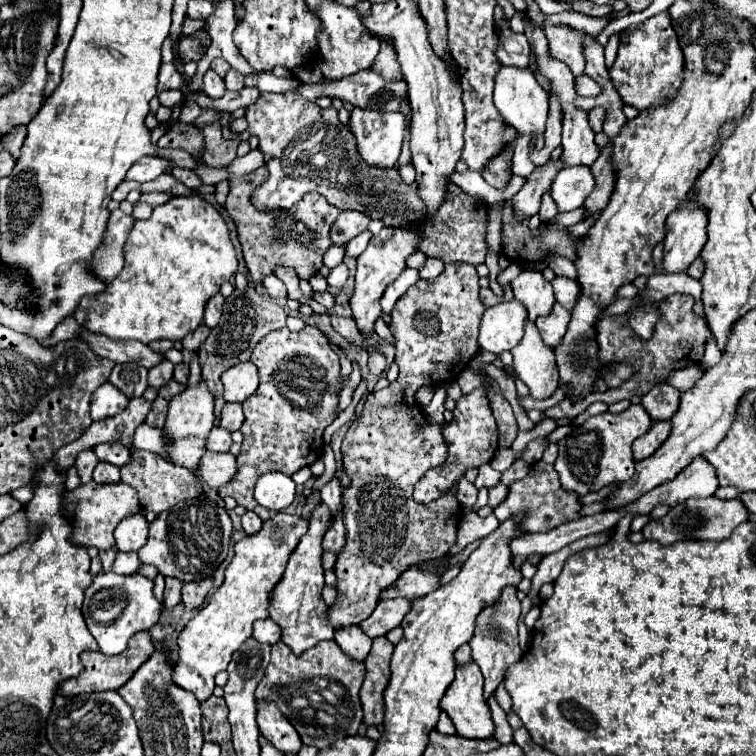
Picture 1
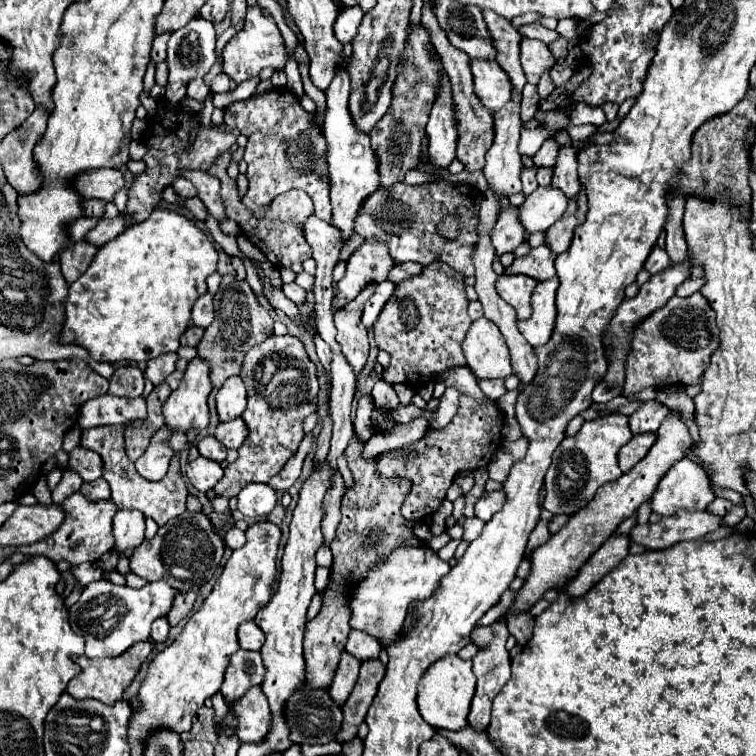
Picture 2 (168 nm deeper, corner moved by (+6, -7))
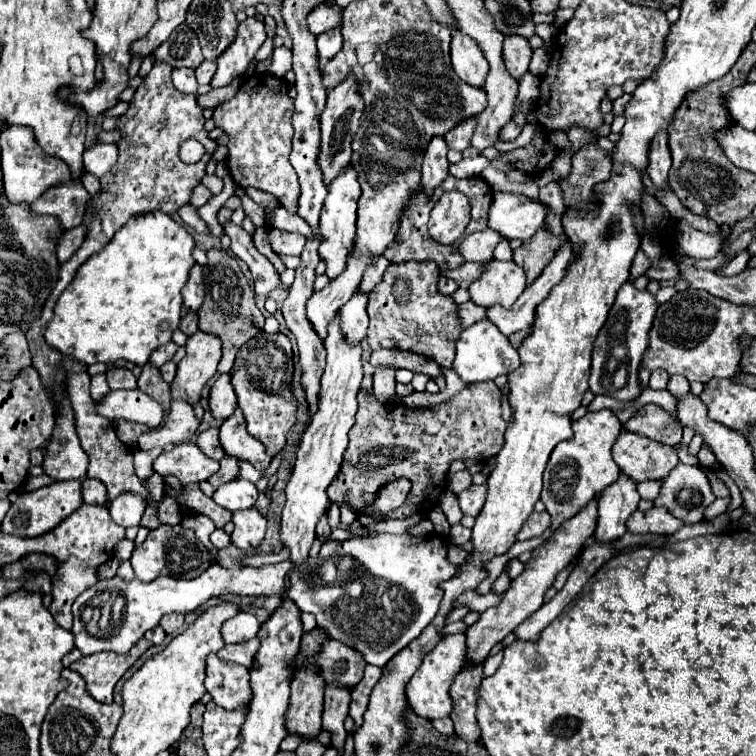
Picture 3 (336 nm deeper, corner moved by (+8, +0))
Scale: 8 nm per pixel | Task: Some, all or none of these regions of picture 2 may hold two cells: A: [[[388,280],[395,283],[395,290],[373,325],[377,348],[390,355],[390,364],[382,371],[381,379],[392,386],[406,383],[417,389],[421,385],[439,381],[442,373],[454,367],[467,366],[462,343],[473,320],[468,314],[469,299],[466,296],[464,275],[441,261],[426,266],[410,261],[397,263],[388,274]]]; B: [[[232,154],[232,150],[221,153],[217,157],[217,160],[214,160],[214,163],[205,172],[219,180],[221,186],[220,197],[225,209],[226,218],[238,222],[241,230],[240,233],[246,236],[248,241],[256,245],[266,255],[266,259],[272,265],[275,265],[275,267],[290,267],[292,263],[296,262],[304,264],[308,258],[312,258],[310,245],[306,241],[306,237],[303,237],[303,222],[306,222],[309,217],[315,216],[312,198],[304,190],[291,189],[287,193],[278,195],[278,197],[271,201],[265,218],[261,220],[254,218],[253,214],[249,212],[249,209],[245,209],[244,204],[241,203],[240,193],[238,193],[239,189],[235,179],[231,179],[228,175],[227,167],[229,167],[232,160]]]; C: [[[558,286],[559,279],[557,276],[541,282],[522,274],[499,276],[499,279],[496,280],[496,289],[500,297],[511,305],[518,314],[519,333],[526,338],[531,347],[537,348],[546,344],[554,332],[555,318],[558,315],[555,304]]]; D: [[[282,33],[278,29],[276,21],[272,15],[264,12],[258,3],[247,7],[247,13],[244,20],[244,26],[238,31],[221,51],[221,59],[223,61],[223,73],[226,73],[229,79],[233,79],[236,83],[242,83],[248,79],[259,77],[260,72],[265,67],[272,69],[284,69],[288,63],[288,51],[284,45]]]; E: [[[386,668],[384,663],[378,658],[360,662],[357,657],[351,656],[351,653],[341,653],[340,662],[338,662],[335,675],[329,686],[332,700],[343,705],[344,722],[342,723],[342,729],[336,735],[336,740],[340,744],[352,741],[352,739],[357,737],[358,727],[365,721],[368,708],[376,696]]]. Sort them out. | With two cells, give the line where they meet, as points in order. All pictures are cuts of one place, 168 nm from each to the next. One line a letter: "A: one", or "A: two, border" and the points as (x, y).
A: two, border (423, 266), (416, 276), (399, 280), (395, 284)
B: one
C: two, border (539, 282), (533, 288), (531, 294), (530, 316), (519, 320)
D: one
E: two, border (361, 662), (358, 676), (343, 704)

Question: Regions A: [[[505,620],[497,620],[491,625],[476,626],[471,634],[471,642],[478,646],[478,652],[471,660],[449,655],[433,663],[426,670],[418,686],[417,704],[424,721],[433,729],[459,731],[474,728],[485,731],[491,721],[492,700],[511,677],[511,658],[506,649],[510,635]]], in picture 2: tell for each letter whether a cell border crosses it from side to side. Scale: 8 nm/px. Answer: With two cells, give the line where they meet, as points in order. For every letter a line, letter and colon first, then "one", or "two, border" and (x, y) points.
A: two, border (471, 660), (470, 663), (476, 681), (474, 694), (471, 698), (466, 717), (469, 727)

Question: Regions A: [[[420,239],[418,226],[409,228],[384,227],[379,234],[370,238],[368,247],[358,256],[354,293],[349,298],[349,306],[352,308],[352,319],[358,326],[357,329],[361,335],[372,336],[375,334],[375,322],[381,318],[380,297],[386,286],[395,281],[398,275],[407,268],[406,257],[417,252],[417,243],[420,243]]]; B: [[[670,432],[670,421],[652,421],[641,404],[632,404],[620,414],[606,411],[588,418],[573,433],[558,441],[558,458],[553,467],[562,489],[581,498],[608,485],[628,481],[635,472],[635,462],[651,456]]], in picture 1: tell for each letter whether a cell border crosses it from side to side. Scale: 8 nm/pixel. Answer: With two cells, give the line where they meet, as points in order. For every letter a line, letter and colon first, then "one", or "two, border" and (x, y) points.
A: one
B: two, border (653, 421), (651, 426), (631, 444), (631, 454), (635, 461)

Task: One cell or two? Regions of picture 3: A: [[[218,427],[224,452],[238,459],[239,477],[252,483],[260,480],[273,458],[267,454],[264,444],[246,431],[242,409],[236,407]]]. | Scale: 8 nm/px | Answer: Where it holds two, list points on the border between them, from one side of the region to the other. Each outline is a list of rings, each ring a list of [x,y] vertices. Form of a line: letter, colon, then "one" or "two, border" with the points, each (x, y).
A: two, border (238, 460), (243, 459), (247, 461), (261, 475)

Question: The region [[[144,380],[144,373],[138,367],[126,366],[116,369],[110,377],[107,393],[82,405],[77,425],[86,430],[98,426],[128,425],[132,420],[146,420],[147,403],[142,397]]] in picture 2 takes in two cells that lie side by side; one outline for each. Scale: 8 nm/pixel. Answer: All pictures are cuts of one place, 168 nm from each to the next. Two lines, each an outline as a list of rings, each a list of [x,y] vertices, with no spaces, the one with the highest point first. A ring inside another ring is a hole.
[[[120,367],[109,380],[108,393],[116,397],[141,397],[145,384],[144,373],[138,367]]]
[[[107,392],[82,405],[77,425],[86,430],[98,426],[128,425],[132,420],[146,420],[146,417],[147,403],[142,396],[116,397]]]

